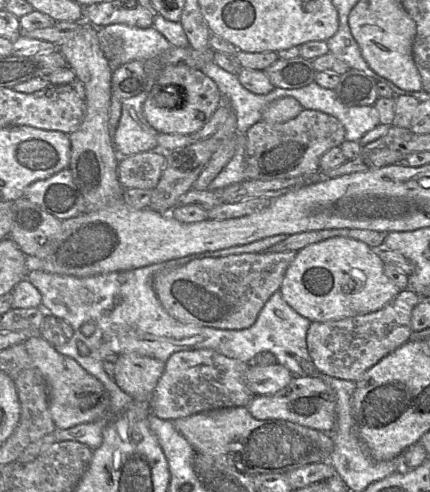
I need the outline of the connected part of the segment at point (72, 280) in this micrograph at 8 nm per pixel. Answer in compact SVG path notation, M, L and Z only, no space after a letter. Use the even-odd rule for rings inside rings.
M279 234L263 238L244 244L240 246L233 246L226 249L208 251L203 253L191 254L181 258L176 258L166 262L153 264L150 266L137 268L126 271L116 271L105 274L98 274L87 277L77 277L71 275L61 275L48 273L39 269L29 270L26 279L31 282L40 292L42 301L41 308L57 319L66 320L73 328L73 336L63 345L54 345L53 347L61 354L73 358L78 364L84 368L89 374L97 378L106 388L110 395L110 408L108 414L94 422L82 423L68 429L57 429L53 433L56 441L76 441L88 446L91 450L99 448L103 441L103 430L109 421L115 422L127 410L127 407L133 402L133 398L126 394L115 383L113 378L110 378L103 368L103 359L110 354L128 354L136 353L141 356L155 358L165 363L168 358L175 352L197 350L197 349L211 349L228 358L236 359L244 363L252 363L255 355L260 352L271 352L275 355L277 363L286 367L294 377L308 376L302 362L312 361L307 348L307 332L311 322L293 310L283 299L279 291L272 294L272 296L265 303L261 309L256 321L248 328L240 330L218 329L209 326L201 326L197 324L182 323L171 315L169 315L162 307L157 295L152 287L152 280L156 273L162 270L169 270L182 266L194 259L201 259L205 257L223 257L235 254L244 253L261 253L267 251L273 245L283 241L287 235ZM86 322L94 322L95 331L90 336L85 336L81 331L81 326ZM78 342L83 342L89 349L87 356L82 356L78 350Z

